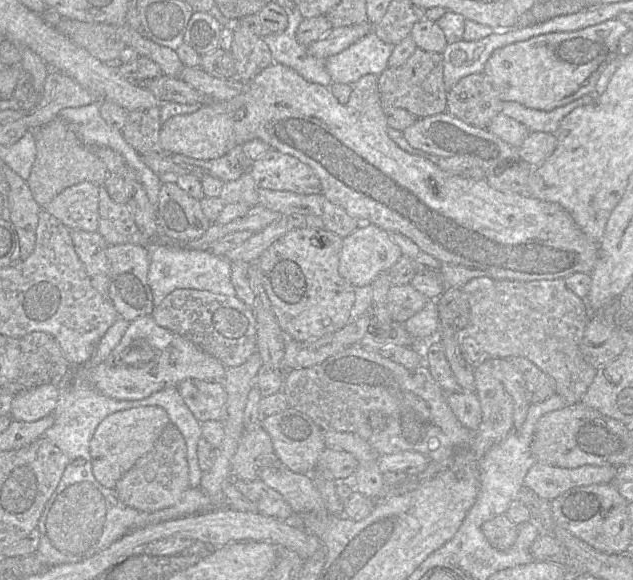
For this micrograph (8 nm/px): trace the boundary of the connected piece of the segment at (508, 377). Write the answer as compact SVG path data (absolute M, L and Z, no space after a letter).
M487 358L492 367L492 375L505 387L513 400L513 430L519 431L525 422L530 402L527 395L525 380L510 359Z

